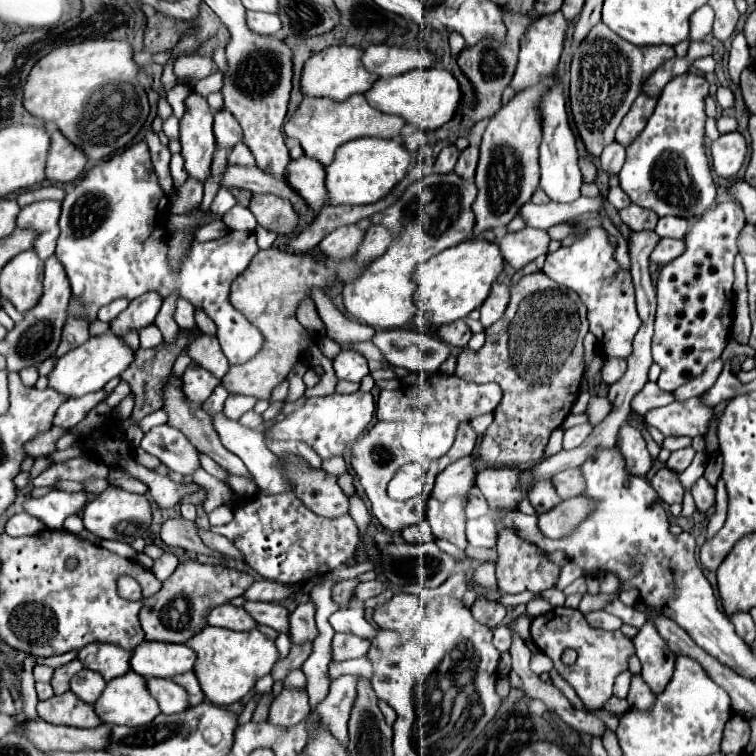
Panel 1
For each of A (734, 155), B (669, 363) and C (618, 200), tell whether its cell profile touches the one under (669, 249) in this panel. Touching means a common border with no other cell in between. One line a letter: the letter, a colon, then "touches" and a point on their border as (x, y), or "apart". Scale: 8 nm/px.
A: apart
B: touches (678, 256)
C: apart

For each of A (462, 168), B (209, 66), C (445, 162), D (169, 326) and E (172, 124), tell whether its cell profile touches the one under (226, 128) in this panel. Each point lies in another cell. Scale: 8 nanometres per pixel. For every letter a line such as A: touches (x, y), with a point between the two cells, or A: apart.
A: apart
B: apart
C: apart
D: apart
E: apart

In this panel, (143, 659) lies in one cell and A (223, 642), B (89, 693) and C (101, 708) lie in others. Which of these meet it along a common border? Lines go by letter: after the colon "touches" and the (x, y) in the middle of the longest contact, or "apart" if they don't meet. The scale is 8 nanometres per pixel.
A: touches (195, 652)
B: apart
C: touches (137, 673)

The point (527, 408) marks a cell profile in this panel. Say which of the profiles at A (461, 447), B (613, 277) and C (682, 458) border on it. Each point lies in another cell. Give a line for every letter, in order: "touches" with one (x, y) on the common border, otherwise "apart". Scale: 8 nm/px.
A: touches (476, 446)
B: touches (574, 291)
C: apart

